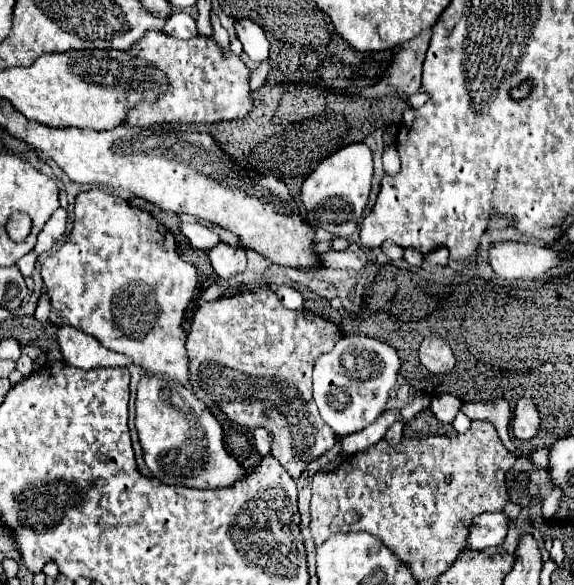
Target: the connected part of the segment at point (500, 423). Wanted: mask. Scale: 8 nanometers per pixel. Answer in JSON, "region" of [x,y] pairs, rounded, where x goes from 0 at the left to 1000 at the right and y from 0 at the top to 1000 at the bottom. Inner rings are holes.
{"region":[[[862,682],[862,685],[845,685],[845,689],[807,689],[803,703],[817,716],[852,716],[862,726],[862,733],[869,737],[873,757],[887,771],[894,771],[897,781],[911,781],[911,774],[887,750],[887,709],[890,709],[890,696],[887,696],[887,689],[880,682]]]}

